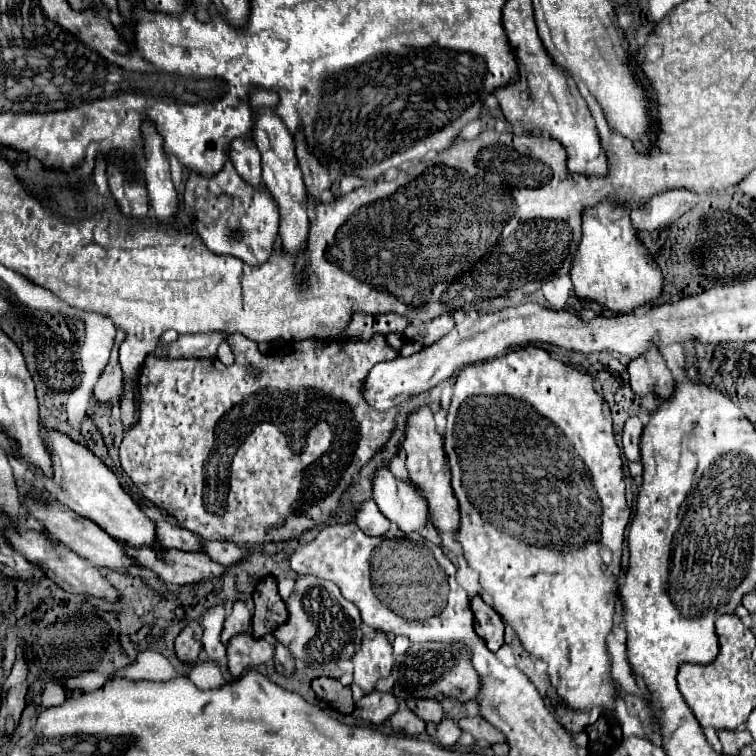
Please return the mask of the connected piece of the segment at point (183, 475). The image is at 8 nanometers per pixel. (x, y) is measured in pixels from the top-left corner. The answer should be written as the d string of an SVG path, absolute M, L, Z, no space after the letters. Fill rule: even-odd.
M236 333L228 337L228 345L232 347L232 353L236 355L236 363L226 367L218 359L156 359L154 355L148 355L140 377L140 419L136 425L132 425L124 441L120 445L120 463L122 469L128 473L128 477L138 485L142 495L150 499L154 505L164 509L168 515L172 515L180 527L190 529L198 533L204 541L232 541L232 543L242 543L242 545L258 545L258 543L282 543L282 541L292 541L298 539L302 533L310 531L312 527L326 523L332 513L338 507L338 501L342 493L352 485L352 477L386 445L388 437L396 429L396 409L388 409L388 413L376 413L364 397L360 397L360 381L368 377L368 369L380 361L392 361L400 355L398 349L388 345L384 335L374 335L368 341L298 341L298 351L292 347L280 347L274 349L270 355L260 353L258 345ZM254 365L260 369L260 379L254 379L248 375L246 367Z

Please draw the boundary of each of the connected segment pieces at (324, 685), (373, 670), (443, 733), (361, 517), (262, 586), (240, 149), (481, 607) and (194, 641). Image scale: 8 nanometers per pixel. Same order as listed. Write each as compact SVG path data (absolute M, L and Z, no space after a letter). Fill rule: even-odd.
M320 677L312 681L312 689L316 691L318 699L334 707L342 715L350 715L354 711L354 701L352 701L352 691L350 687L344 687L340 681Z
M376 631L374 639L364 639L352 657L353 683L364 693L372 693L376 683L390 675L394 667L392 645L382 631Z
M446 717L442 723L428 723L426 733L432 737L434 743L450 749L450 747L456 745L456 741L458 741L462 731L460 731L460 727L452 719Z
M368 499L356 513L356 525L370 537L380 537L390 529L390 521L380 513L372 499Z
M266 577L264 581L258 583L254 591L254 603L256 611L252 617L252 637L262 639L264 635L274 633L274 629L280 627L288 617L286 605L278 595L274 577Z
M250 137L234 139L230 143L230 161L244 181L248 181L250 185L260 183L260 179L262 179L260 153L258 153L258 149Z
M474 597L470 603L476 621L476 633L486 641L490 651L498 651L504 645L504 623L500 615L488 607L482 597Z
M192 621L178 637L176 637L176 655L182 663L196 663L198 653L202 649L202 627L200 623Z

